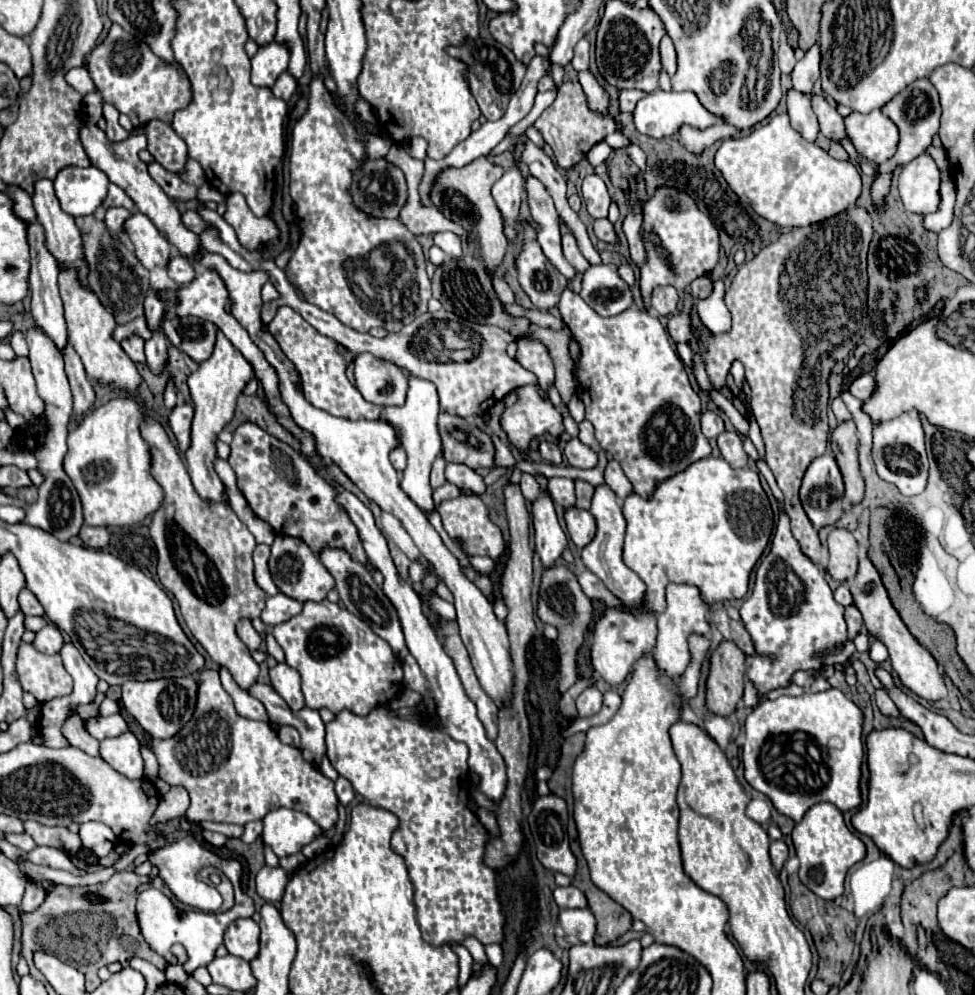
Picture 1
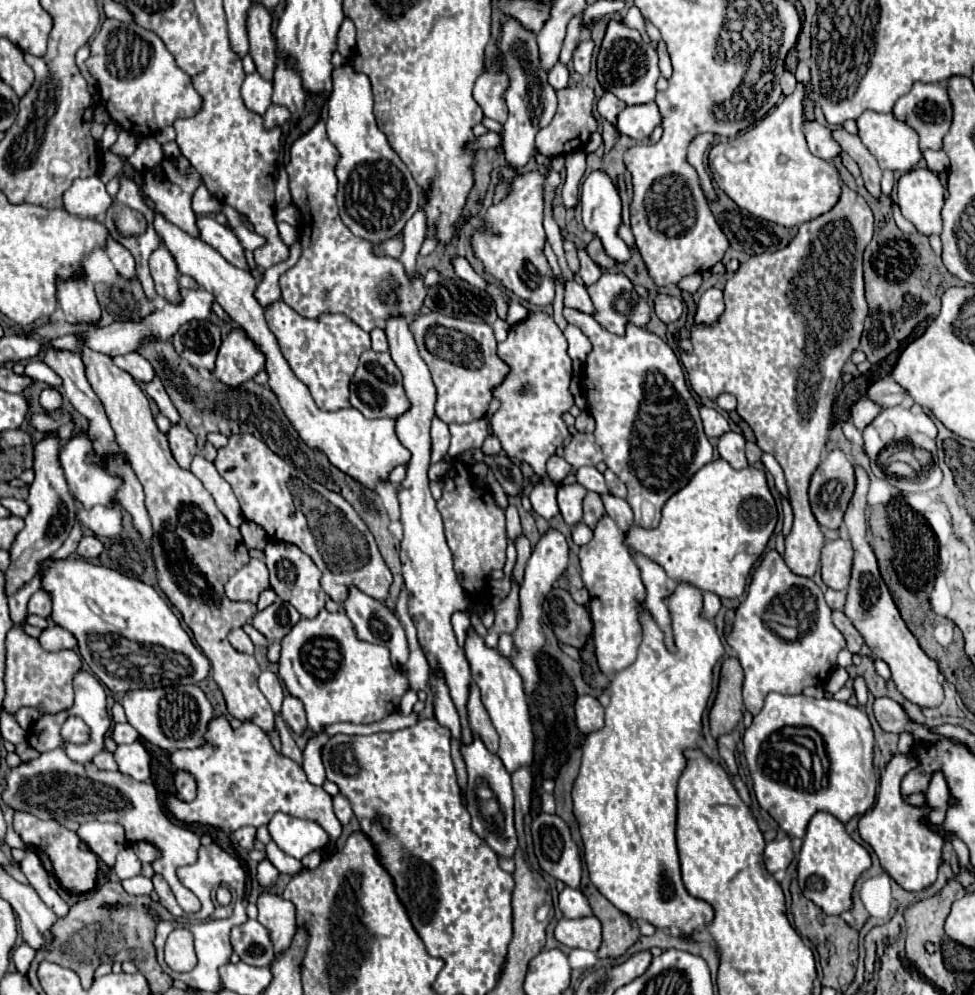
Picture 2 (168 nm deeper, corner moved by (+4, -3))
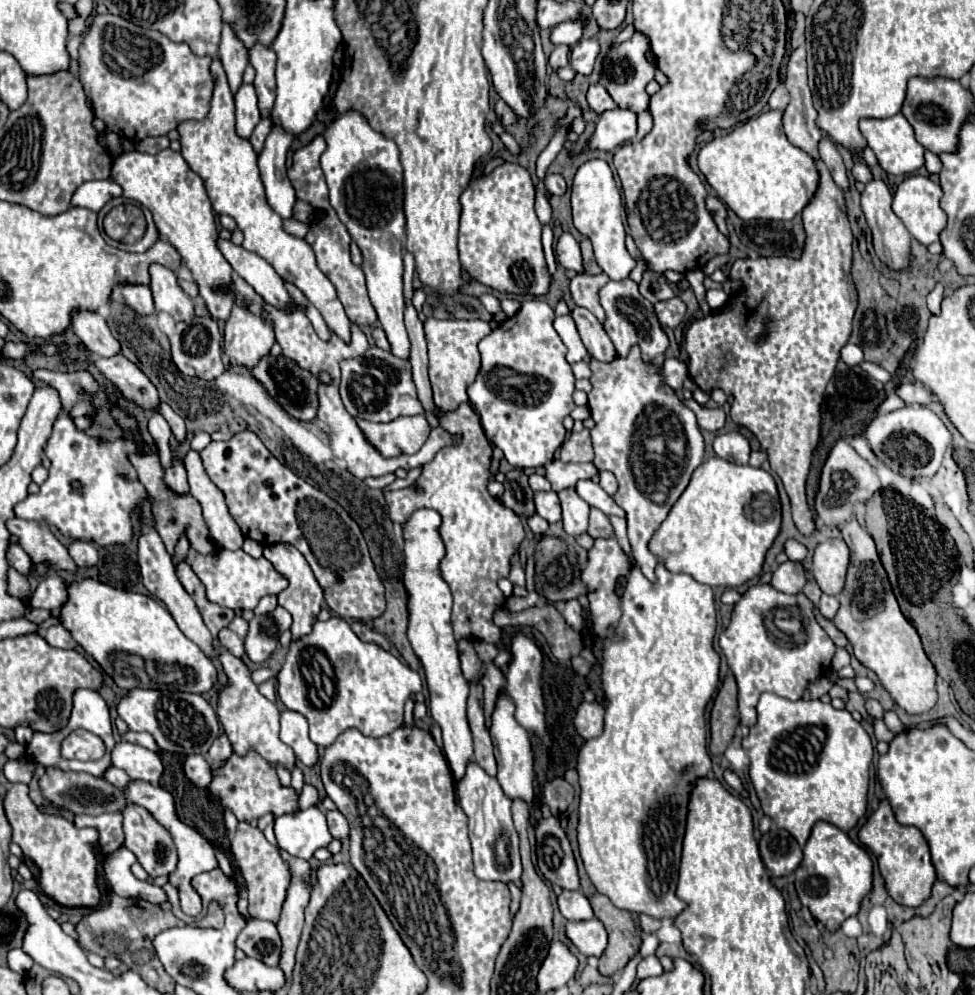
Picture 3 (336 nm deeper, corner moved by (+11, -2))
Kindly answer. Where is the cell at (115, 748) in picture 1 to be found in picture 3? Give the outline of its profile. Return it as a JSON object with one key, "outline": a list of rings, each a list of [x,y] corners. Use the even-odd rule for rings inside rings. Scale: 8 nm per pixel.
{"outline":[[[130,742],[116,744],[116,748],[112,750],[112,764],[124,770],[130,778],[150,784],[158,784],[164,772],[162,760],[154,752]]]}

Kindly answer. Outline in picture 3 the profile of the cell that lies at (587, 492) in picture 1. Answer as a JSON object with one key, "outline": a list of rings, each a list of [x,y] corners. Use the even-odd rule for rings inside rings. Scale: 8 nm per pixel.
{"outline":[[[596,508],[590,510],[588,534],[590,534],[592,538],[614,538],[614,528],[612,528],[608,516],[602,514],[602,512],[596,510]]]}

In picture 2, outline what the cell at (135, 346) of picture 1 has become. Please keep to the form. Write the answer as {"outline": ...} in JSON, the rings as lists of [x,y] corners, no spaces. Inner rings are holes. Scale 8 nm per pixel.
{"outline":[[[125,353],[125,355],[119,355],[119,357],[113,357],[113,361],[115,361],[117,367],[121,367],[129,375],[133,375],[135,381],[147,383],[155,375],[151,363],[145,357],[141,357],[139,353]]]}

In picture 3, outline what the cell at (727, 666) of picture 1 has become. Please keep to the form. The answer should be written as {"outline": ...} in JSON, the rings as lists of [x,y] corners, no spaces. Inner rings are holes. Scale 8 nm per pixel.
{"outline":[[[732,672],[726,676],[722,682],[722,688],[718,690],[718,696],[714,700],[712,712],[710,712],[710,730],[712,730],[712,740],[710,740],[710,752],[720,756],[728,748],[728,744],[734,738],[734,730],[740,724],[738,718],[738,688]]]}

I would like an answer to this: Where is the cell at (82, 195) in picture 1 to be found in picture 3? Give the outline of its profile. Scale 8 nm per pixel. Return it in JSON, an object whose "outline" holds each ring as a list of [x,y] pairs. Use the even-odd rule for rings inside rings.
{"outline":[[[112,180],[84,182],[72,196],[72,206],[82,206],[98,212],[108,200],[122,196],[122,188]]]}

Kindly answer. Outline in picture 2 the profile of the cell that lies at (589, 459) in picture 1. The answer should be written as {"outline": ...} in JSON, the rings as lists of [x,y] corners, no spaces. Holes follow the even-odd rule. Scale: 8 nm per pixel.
{"outline":[[[579,467],[577,469],[577,481],[595,493],[607,493],[607,485],[603,479],[603,473],[597,471],[597,467]]]}

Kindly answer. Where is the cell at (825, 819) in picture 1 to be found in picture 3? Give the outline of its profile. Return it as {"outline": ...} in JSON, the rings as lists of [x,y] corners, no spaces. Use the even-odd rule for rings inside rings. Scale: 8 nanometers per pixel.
{"outline":[[[828,822],[814,826],[804,846],[804,860],[794,874],[800,902],[810,908],[812,916],[822,922],[828,932],[836,932],[846,918],[856,916],[864,896],[872,890],[872,860],[868,852]]]}

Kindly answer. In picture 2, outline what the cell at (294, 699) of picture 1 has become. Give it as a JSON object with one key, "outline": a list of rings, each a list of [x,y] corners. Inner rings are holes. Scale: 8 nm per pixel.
{"outline":[[[285,695],[281,715],[283,715],[283,719],[289,723],[289,727],[291,727],[293,731],[301,733],[301,731],[307,729],[305,709],[303,709],[303,703],[301,703],[297,697],[293,697],[293,695]]]}

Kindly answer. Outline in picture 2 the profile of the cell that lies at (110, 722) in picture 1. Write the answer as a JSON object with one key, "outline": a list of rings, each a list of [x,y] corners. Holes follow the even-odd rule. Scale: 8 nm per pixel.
{"outline":[[[115,723],[113,729],[111,729],[111,737],[113,737],[113,741],[117,745],[121,745],[121,743],[133,743],[133,741],[137,741],[139,733],[129,723]]]}

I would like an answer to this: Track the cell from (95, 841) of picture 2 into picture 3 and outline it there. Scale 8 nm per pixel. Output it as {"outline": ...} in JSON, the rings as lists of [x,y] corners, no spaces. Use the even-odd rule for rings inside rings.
{"outline":[[[110,812],[110,814],[100,814],[100,816],[76,814],[74,824],[78,828],[88,828],[88,826],[98,828],[100,830],[100,848],[104,854],[110,854],[124,844],[122,812]]]}

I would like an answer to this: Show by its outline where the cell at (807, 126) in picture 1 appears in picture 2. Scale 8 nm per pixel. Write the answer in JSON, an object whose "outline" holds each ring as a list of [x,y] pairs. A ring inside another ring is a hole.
{"outline":[[[803,121],[803,133],[805,133],[805,139],[807,139],[809,151],[813,155],[827,159],[827,161],[833,161],[839,155],[841,147],[833,141],[829,127],[819,125],[817,121],[813,121],[813,123]]]}

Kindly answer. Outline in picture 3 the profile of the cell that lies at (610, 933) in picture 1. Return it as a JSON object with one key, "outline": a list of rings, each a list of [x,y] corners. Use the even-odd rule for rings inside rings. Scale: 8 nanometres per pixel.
{"outline":[[[580,872],[580,884],[586,898],[592,904],[596,918],[608,930],[608,948],[600,956],[600,974],[612,978],[618,970],[622,970],[630,958],[638,954],[640,948],[640,932],[636,942],[636,920],[634,914],[628,910],[616,908],[604,894],[600,894],[586,872]]]}

